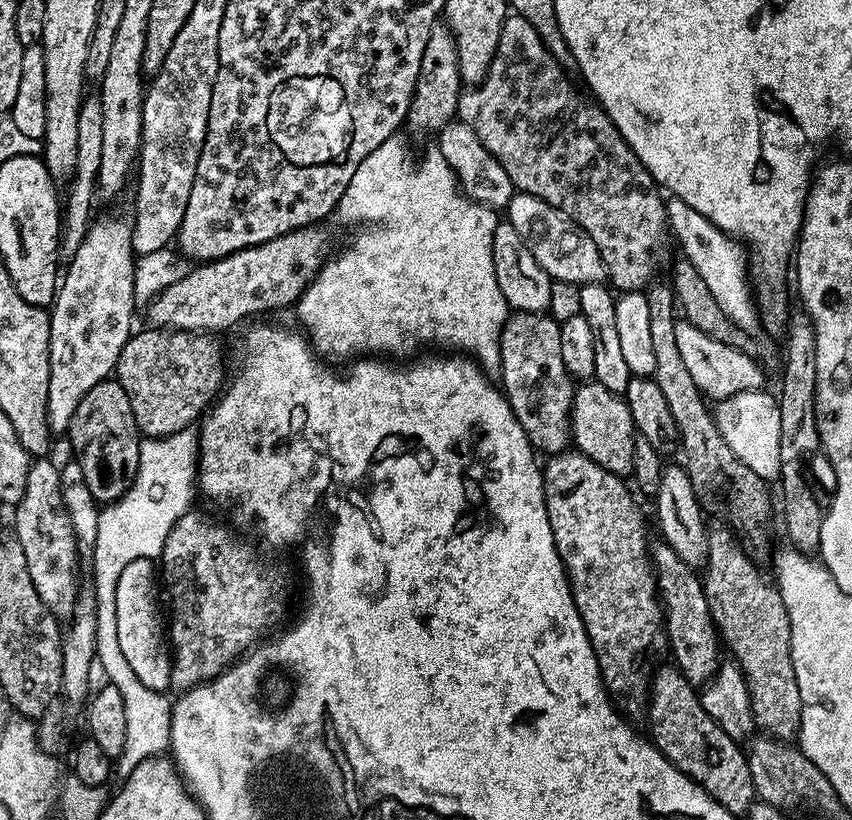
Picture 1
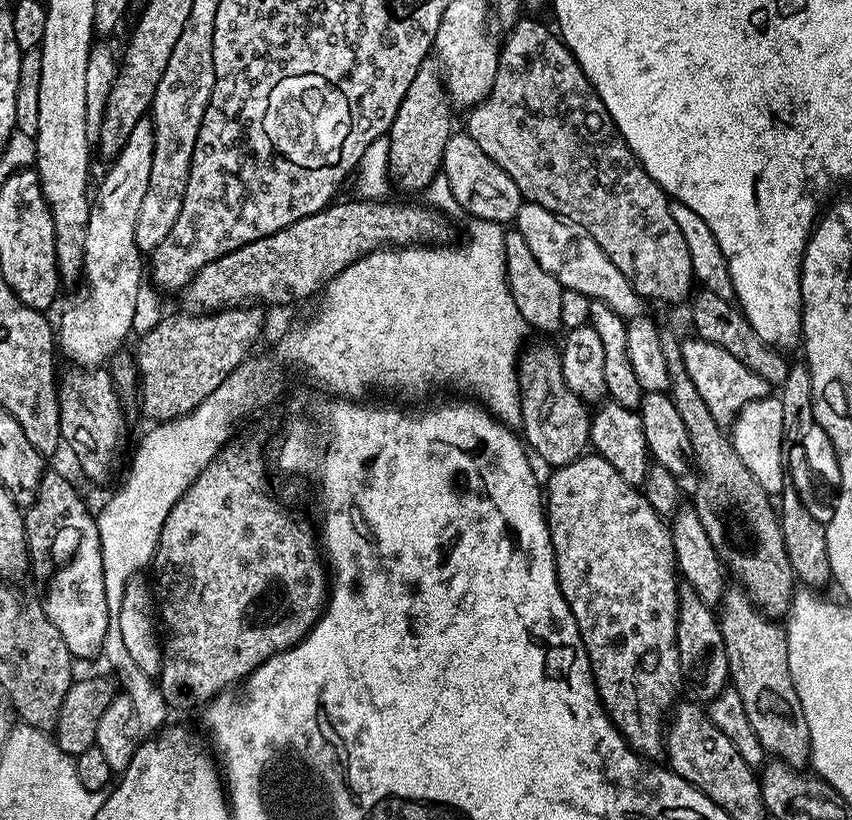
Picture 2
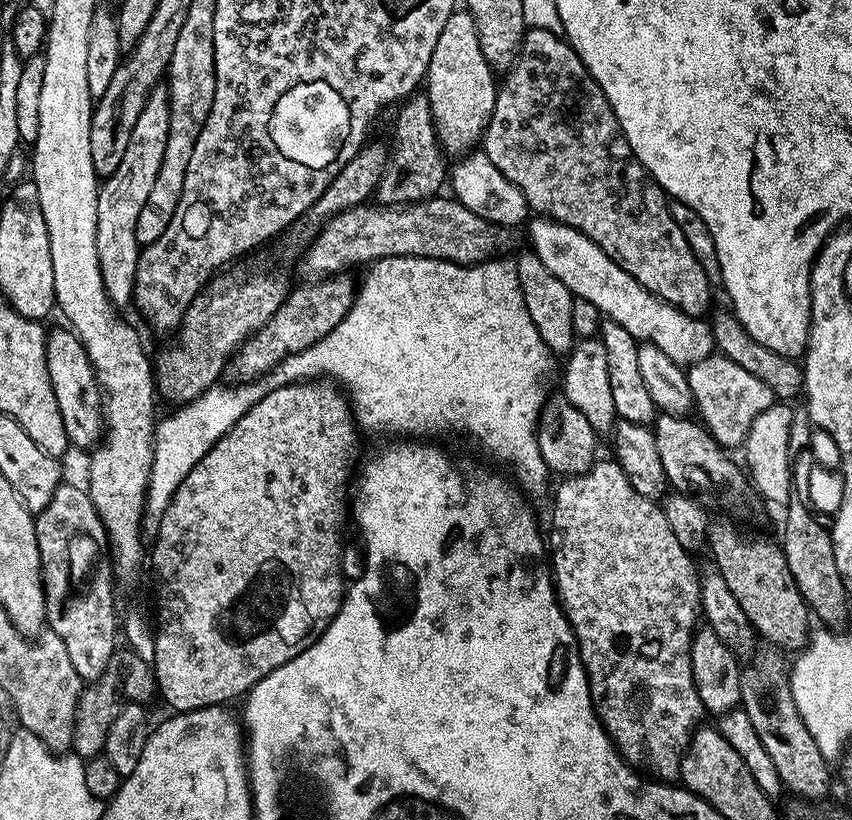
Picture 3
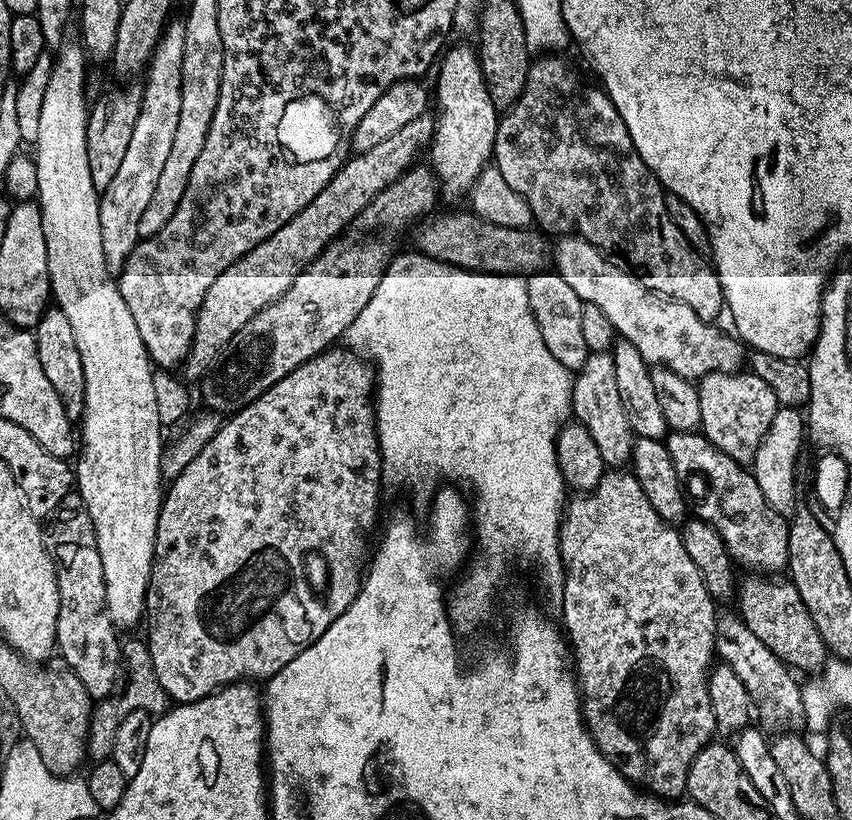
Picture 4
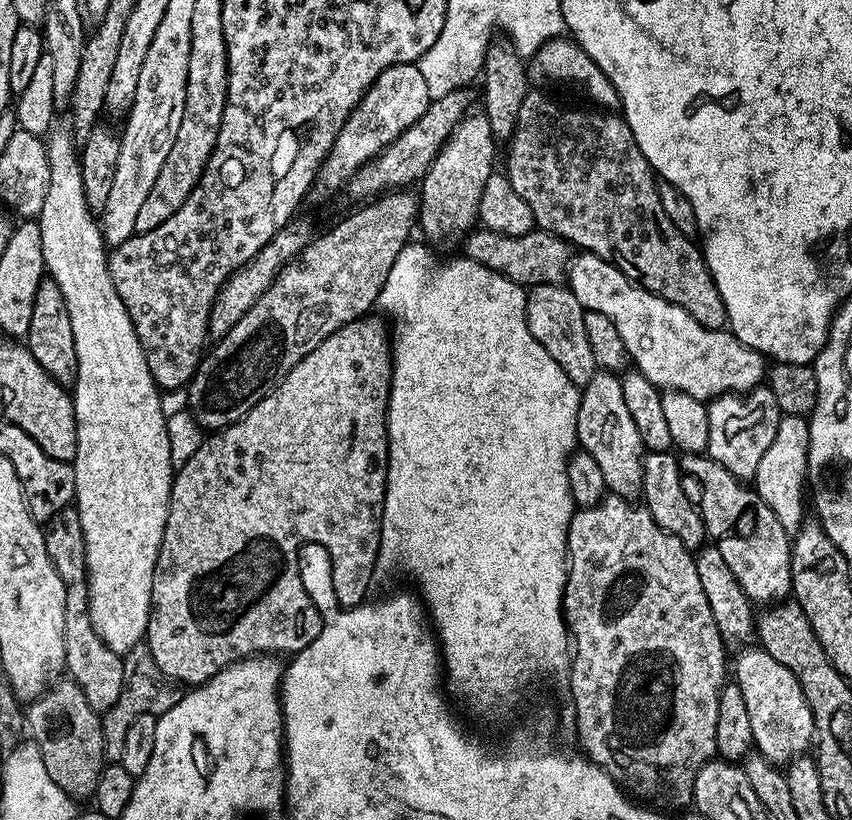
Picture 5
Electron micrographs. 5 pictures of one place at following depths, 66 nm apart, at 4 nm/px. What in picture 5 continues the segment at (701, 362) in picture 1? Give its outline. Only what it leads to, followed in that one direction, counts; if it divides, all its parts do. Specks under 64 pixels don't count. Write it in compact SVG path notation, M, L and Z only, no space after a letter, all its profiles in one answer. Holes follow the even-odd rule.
M761 386L743 394L718 396L708 404L710 418L710 442L707 455L714 462L726 466L730 474L745 482L755 481L758 466L766 450L770 450L770 442L774 442L774 434L778 434L782 413L774 398L771 388Z

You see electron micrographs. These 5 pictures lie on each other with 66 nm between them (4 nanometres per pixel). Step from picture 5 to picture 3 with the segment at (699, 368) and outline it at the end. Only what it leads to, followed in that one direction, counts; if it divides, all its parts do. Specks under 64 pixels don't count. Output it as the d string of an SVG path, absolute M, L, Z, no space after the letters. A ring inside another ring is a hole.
M547 218L533 219L527 228L528 236L532 239L531 251L536 253L542 266L546 266L546 270L550 270L558 282L565 284L575 299L594 302L601 317L618 322L618 326L630 330L638 342L658 346L666 358L681 366L694 365L702 358L713 355L712 330L703 319L687 316L681 308L675 308L673 304L650 294L598 245L590 242L586 234Z

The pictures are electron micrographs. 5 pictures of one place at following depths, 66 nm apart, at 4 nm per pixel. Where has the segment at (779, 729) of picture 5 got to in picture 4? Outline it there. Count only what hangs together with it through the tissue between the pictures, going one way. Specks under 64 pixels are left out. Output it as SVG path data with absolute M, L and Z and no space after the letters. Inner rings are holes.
M721 611L716 617L715 655L730 665L738 678L742 678L742 686L746 686L752 699L755 715L760 715L768 724L788 724L791 720L801 719L804 707L800 697L801 685L795 680L797 677L770 651L766 642L761 642L750 631L750 626L746 626L735 611Z

